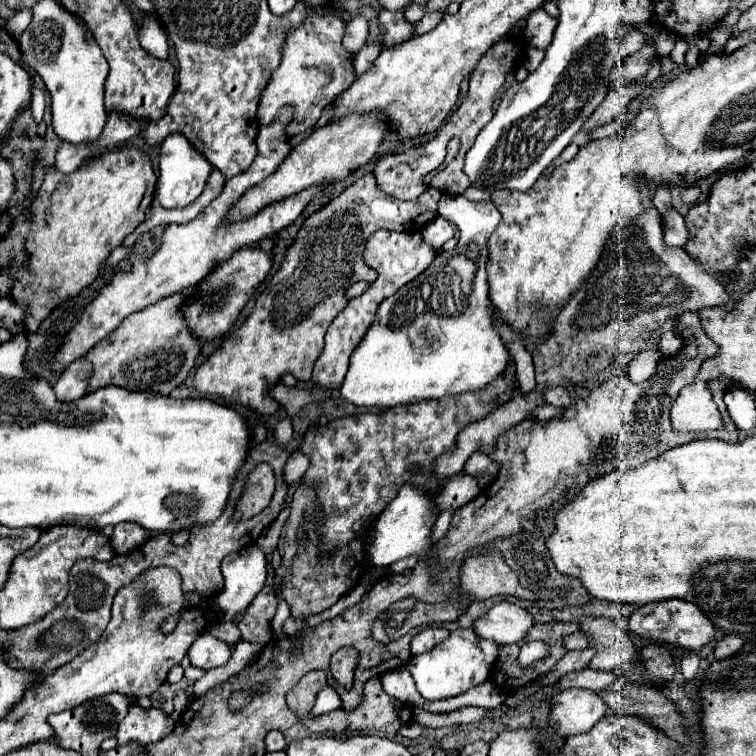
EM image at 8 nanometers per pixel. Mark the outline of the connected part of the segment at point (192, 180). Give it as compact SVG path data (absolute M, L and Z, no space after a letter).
M180 134L168 136L160 148L160 176L156 184L156 200L166 210L186 208L202 194L210 172L212 172L212 164L208 164L208 160L200 152L196 152L196 148L192 148L186 136Z

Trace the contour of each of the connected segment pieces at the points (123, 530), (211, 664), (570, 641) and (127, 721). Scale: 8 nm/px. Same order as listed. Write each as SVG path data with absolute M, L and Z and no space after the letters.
M120 522L114 528L112 534L112 548L116 554L128 554L134 548L138 548L140 544L144 544L148 540L150 532L140 528L138 524L128 524L128 522Z
M208 632L198 636L188 648L190 664L196 668L204 668L204 670L224 666L230 660L230 654L232 654L232 648L222 640L216 640Z
M576 632L576 634L564 636L562 644L566 646L566 650L582 650L582 648L586 648L586 646L588 646L588 638L586 638L584 634Z
M134 704L128 716L120 722L116 738L120 746L128 742L146 746L146 744L158 742L164 736L168 736L172 728L174 728L174 720L168 714L164 714L160 708L144 710L138 704Z

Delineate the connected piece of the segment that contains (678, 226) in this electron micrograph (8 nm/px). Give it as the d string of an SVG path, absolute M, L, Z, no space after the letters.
M666 210L662 214L662 224L664 224L664 242L668 246L684 246L688 242L688 228L684 218L676 210Z

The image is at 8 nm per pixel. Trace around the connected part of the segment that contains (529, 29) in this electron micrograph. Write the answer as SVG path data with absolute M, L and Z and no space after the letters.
M536 8L534 12L530 12L526 20L526 28L524 28L526 42L536 48L548 48L548 44L552 42L552 32L556 24L558 20L548 16L544 8Z

